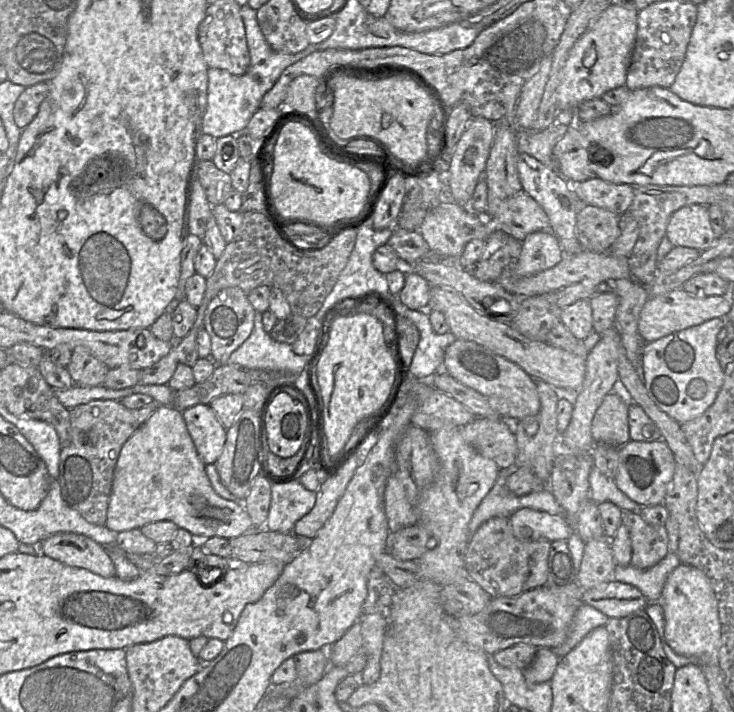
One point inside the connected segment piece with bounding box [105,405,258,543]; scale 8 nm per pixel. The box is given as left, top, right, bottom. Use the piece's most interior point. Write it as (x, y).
(159, 476)

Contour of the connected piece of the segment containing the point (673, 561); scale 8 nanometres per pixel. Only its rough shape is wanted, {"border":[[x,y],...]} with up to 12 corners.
{"border":[[672,552],[648,569],[615,565],[612,580],[635,586],[659,602],[668,576],[680,564]]}

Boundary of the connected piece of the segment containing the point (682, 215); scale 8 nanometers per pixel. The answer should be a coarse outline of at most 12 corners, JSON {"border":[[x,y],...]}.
{"border":[[708,206],[675,211],[666,236],[674,246],[710,248],[717,238]]}

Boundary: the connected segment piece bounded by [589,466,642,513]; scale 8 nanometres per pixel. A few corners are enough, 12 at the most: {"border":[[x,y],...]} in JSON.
{"border":[[595,466],[589,475],[589,499],[611,502],[622,511],[642,507],[624,494]]}

